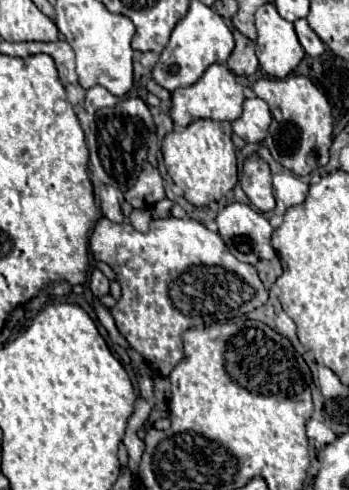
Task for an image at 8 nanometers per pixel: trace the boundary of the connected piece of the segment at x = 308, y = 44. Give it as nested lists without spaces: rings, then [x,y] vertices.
[[[300,18],[294,22],[294,28],[296,28],[296,34],[300,38],[300,44],[302,48],[306,50],[306,54],[310,56],[320,56],[322,50],[324,50],[324,42],[318,38],[318,34],[308,26],[306,18]]]

